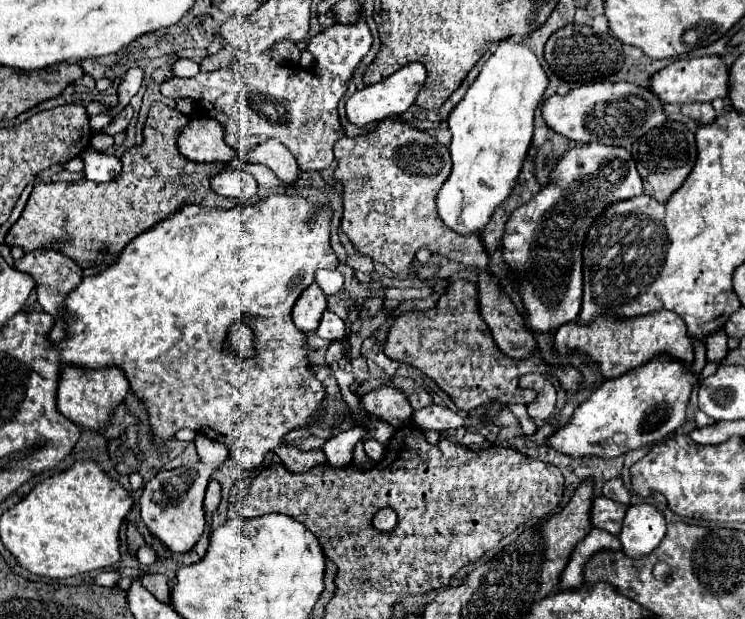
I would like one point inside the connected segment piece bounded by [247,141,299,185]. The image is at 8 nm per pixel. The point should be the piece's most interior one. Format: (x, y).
(273, 154)

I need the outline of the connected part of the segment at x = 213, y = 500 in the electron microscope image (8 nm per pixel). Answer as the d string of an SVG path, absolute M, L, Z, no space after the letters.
M213 479L213 481L209 481L209 485L207 485L207 493L205 493L205 511L207 511L207 513L215 513L219 501L221 501L221 485L219 485L219 481Z

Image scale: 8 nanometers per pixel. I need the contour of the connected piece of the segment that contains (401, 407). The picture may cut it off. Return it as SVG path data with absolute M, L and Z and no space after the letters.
M381 387L377 391L371 391L363 395L361 401L363 401L363 407L371 415L391 425L401 425L403 421L409 421L413 413L407 397L399 389L393 389L393 387Z

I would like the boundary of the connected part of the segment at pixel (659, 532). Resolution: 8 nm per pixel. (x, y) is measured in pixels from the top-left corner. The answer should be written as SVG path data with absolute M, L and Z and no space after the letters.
M629 505L623 521L623 531L619 533L623 551L633 559L649 555L661 543L665 525L665 515L655 505Z

